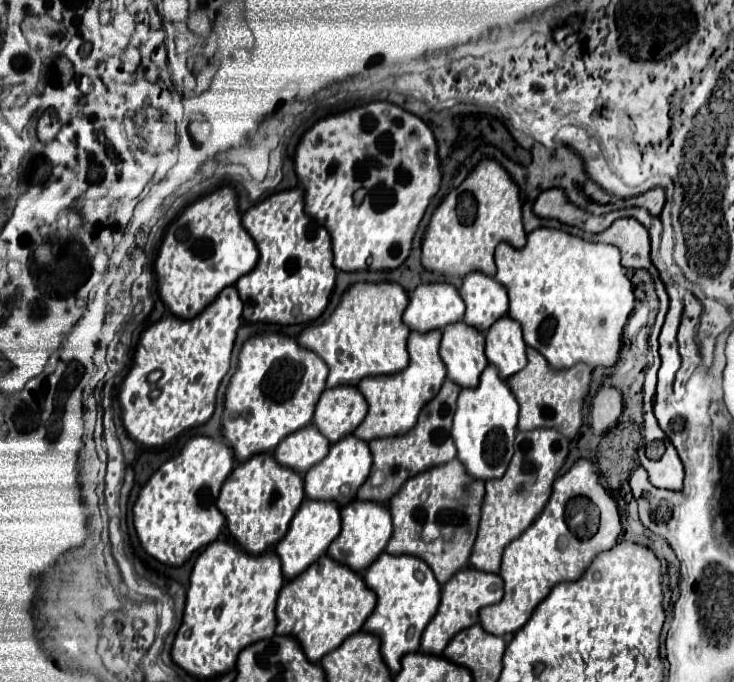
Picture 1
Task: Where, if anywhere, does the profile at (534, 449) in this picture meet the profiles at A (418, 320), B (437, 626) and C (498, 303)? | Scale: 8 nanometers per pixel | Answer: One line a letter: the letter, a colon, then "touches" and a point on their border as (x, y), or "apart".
A: apart
B: touches (483, 569)
C: apart

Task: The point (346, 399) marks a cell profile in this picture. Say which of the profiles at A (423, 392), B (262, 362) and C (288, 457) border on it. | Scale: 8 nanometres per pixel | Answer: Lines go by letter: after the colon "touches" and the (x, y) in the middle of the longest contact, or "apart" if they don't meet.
A: touches (367, 406)
B: touches (316, 404)
C: touches (321, 432)

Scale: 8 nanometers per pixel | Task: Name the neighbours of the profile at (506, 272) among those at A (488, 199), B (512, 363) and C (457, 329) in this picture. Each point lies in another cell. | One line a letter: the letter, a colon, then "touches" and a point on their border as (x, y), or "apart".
A: touches (510, 245)
B: touches (520, 327)
C: apart

